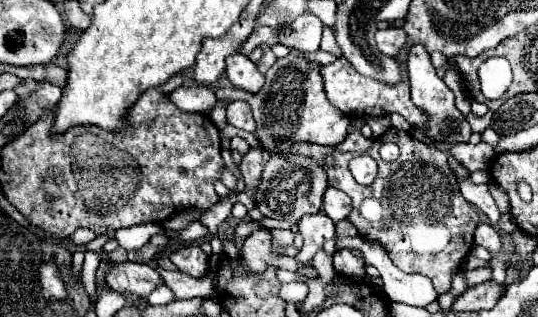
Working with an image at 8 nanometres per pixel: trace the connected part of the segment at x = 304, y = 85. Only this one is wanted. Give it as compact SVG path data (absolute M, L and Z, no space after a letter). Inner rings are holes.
M291 49L287 57L277 59L271 69L265 73L265 85L259 93L249 95L235 87L231 89L217 89L217 99L245 99L253 109L253 117L257 121L257 137L263 147L267 149L289 149L293 141L309 141L321 145L339 145L347 137L349 117L329 105L323 89L321 65L313 63L305 57L305 51Z

